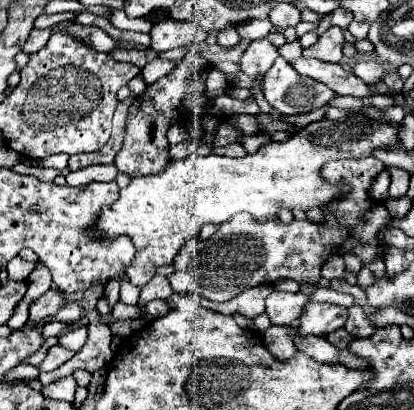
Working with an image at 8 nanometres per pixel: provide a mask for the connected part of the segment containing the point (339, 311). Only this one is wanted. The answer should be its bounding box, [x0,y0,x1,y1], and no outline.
[299,302,349,336]

